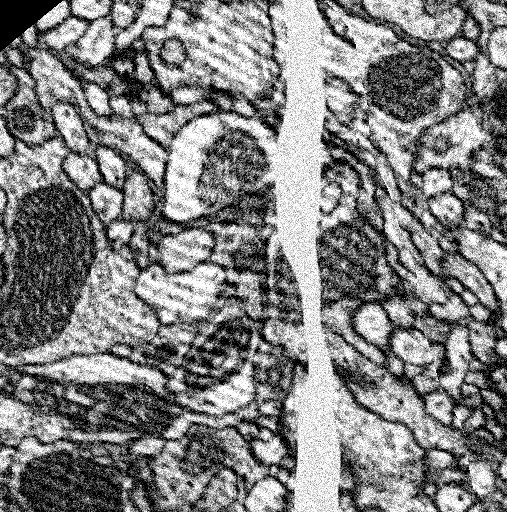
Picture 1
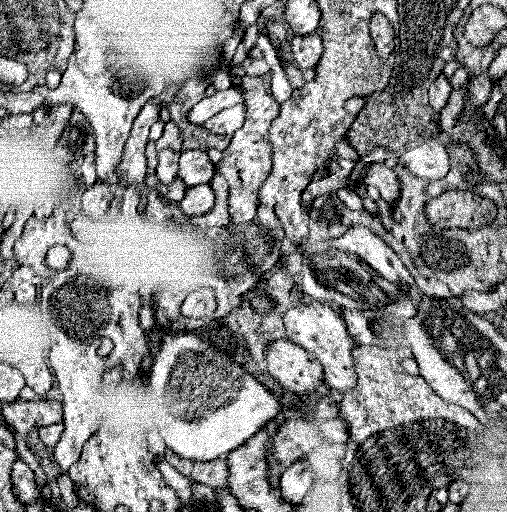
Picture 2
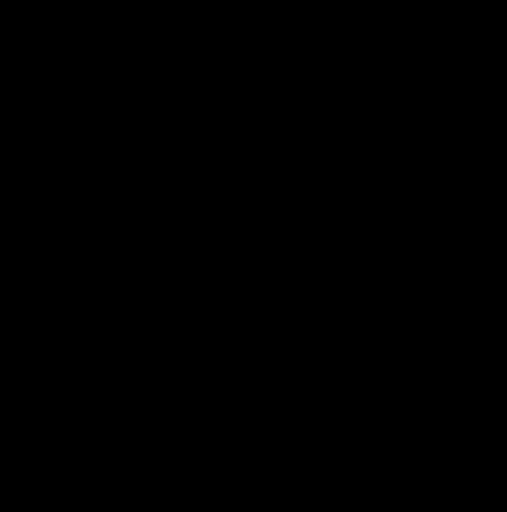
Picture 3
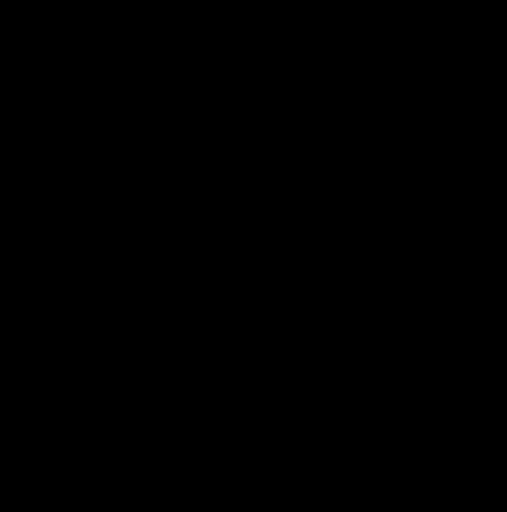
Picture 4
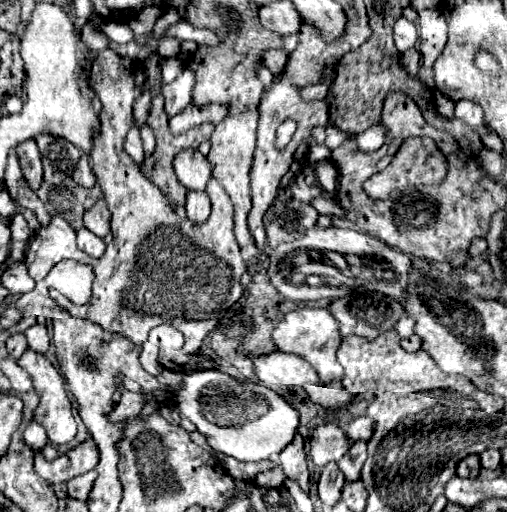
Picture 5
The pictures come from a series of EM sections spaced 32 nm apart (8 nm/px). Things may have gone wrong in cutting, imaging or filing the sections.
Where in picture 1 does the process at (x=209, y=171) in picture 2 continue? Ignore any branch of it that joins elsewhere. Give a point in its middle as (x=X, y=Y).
(x=412, y=347)

